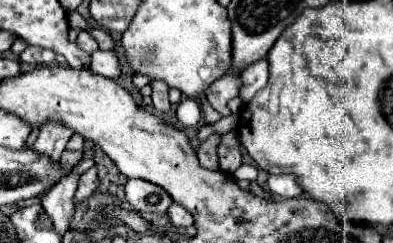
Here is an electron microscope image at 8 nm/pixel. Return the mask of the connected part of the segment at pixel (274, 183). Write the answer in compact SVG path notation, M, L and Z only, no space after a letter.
M270 175L268 177L268 187L272 193L280 195L280 197L300 197L302 191L300 191L300 185L296 183L296 179L292 179L292 175L286 175L286 177L280 177L280 175Z

